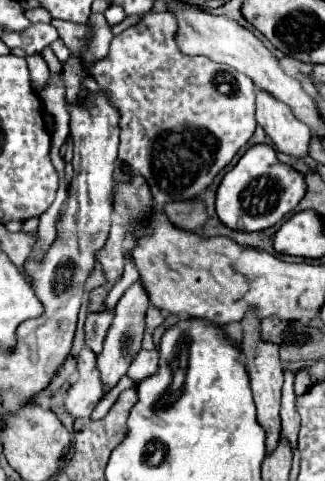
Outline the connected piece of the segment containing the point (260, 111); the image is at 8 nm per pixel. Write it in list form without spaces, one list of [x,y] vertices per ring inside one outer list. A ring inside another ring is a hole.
[[[257,90],[257,122],[279,152],[297,160],[309,156],[309,128],[293,118],[289,106],[269,98],[269,94],[263,90]]]

